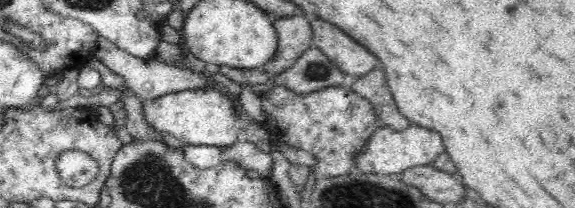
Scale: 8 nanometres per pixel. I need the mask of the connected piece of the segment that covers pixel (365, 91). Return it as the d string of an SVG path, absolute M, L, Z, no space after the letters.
M373 69L367 75L353 78L349 86L352 92L372 103L373 109L385 126L396 131L405 131L412 123L398 110L391 89L383 81L383 69Z

